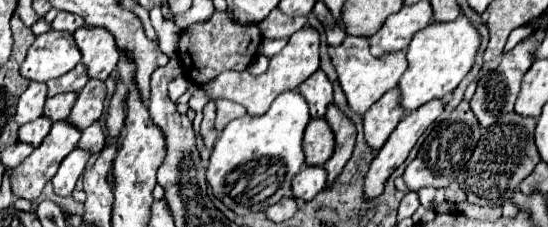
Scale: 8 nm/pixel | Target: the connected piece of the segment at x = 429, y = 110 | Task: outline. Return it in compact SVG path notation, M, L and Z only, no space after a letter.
M432 100L432 102L428 102L426 106L418 108L418 112L412 112L412 114L408 114L408 116L404 116L404 118L400 120L400 124L394 128L394 132L392 132L390 138L386 140L386 144L384 144L384 146L378 150L378 154L374 156L374 160L372 160L372 164L370 164L370 170L368 170L366 178L364 178L364 198L366 198L366 200L376 200L376 198L384 192L384 184L386 184L388 176L408 158L408 154L410 154L410 150L414 148L416 140L418 140L418 138L422 136L422 132L440 116L442 110L444 110L444 102L442 102L442 100Z

